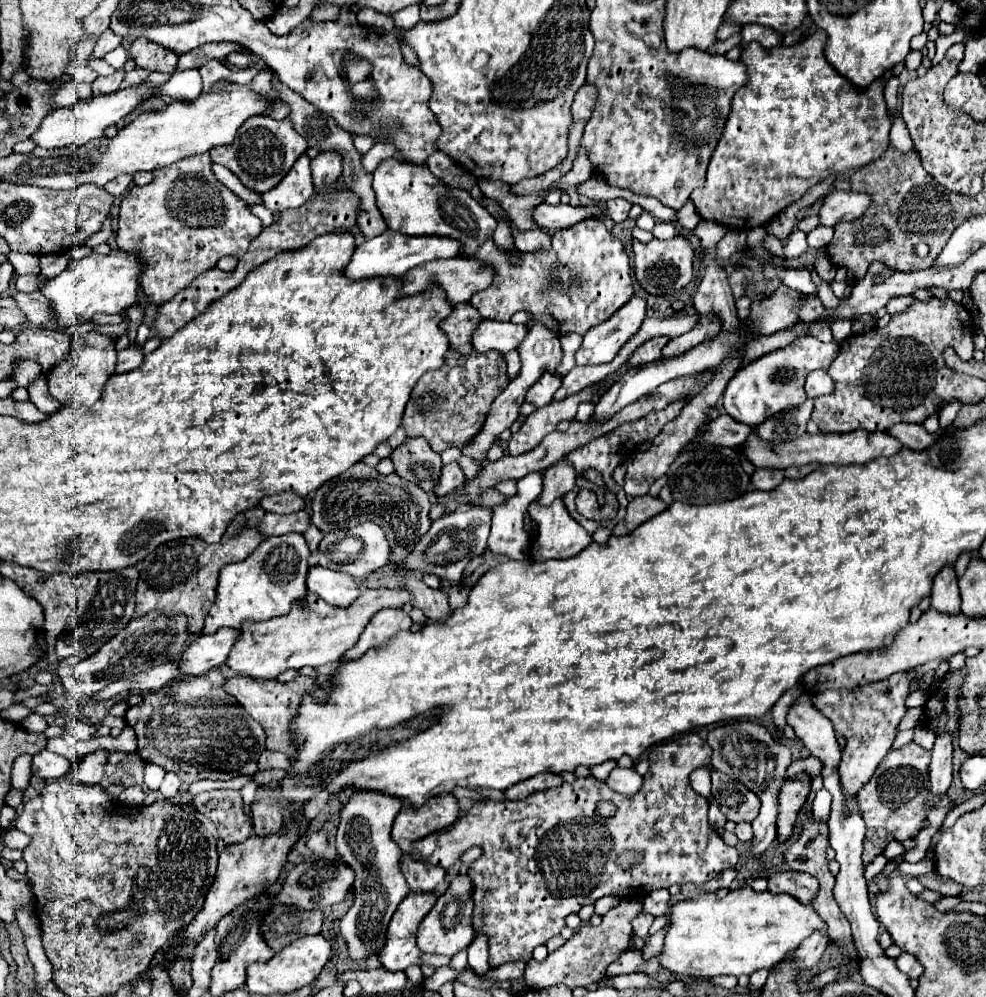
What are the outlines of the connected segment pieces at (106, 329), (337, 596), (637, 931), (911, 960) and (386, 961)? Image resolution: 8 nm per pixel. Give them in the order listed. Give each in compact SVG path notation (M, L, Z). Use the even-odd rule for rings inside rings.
M120 323L120 325L96 325L93 331L110 336L121 336L122 333L126 333L126 323Z
M320 565L310 567L306 577L306 587L310 593L316 593L326 603L344 605L344 607L350 605L360 595L354 577L348 577L348 573L332 571Z
M642 911L642 915L638 915L638 917L634 919L634 935L638 935L638 937L646 937L646 933L648 933L652 921L654 921L654 915Z
M902 953L900 957L896 957L896 965L908 975L908 977L914 977L918 979L922 973L922 965L916 961L916 957L912 957L910 953Z
M410 893L398 905L386 933L386 945L380 951L380 963L390 971L404 971L410 965L422 965L424 953L416 945L416 929L420 921L436 905L440 893Z

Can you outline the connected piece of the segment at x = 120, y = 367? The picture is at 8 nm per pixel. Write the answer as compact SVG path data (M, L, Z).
M132 343L128 349L118 351L116 373L128 373L128 371L132 371L132 369L140 367L140 365L142 365L142 359L144 359L144 355L142 355L140 347L138 347L136 343Z

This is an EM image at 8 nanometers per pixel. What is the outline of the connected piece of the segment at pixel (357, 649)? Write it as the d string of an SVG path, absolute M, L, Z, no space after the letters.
M384 609L384 611L376 613L370 619L370 623L366 625L366 629L360 635L358 643L348 653L344 653L342 661L356 661L356 659L360 659L368 649L380 647L384 641L388 641L396 633L410 629L410 625L412 625L412 619L402 609Z

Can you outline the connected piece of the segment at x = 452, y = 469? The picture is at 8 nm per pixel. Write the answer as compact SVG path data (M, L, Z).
M450 463L442 467L442 475L440 475L440 483L434 489L434 495L446 495L452 489L460 487L466 481L466 475L462 471L462 467L458 463Z

